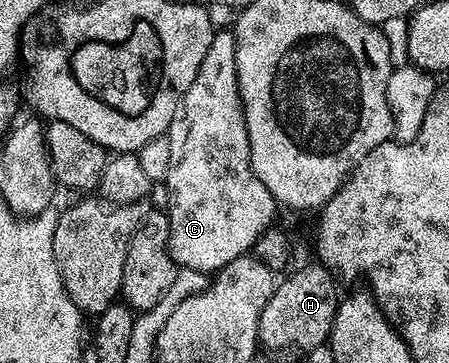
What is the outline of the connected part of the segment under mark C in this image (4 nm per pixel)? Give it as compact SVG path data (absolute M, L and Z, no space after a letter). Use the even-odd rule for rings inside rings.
M199 73L195 80L191 80L191 88L187 88L185 101L182 102L179 117L169 125L167 137L171 144L171 168L167 168L167 176L163 183L164 189L169 189L169 254L173 257L178 267L187 270L197 270L200 274L212 275L214 272L222 270L231 260L248 255L252 251L255 240L264 230L270 229L274 225L273 217L277 214L279 203L267 192L263 180L255 176L255 172L249 163L249 137L247 136L247 124L245 123L245 112L241 109L241 94L236 85L224 86L221 82L205 82L206 75Z

